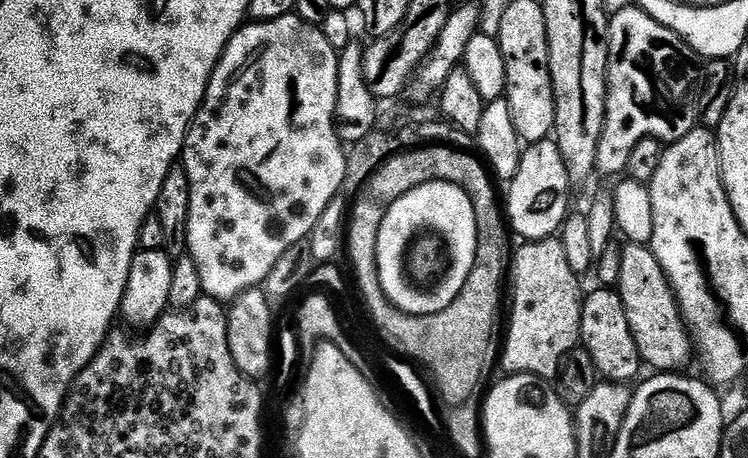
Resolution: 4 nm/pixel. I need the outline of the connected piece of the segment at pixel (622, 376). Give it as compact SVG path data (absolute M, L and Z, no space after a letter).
M619 291L587 293L584 302L583 347L588 347L591 363L605 381L627 385L642 369L642 357L636 336L628 321L628 312L624 309L624 299Z

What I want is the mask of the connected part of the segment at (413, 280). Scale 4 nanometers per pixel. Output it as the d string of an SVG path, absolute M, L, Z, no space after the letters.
M434 182L413 188L387 209L380 227L379 248L383 251L382 267L386 275L383 290L389 302L412 316L438 315L455 302L478 264L480 223L476 220L472 199L457 184Z

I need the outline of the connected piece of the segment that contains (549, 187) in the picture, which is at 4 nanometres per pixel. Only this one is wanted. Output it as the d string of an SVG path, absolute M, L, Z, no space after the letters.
M547 139L531 145L523 153L520 171L510 184L512 193L508 200L506 196L506 216L511 231L524 236L520 238L528 242L555 237L565 227L564 219L568 216L568 188L568 163L560 153L559 143Z

